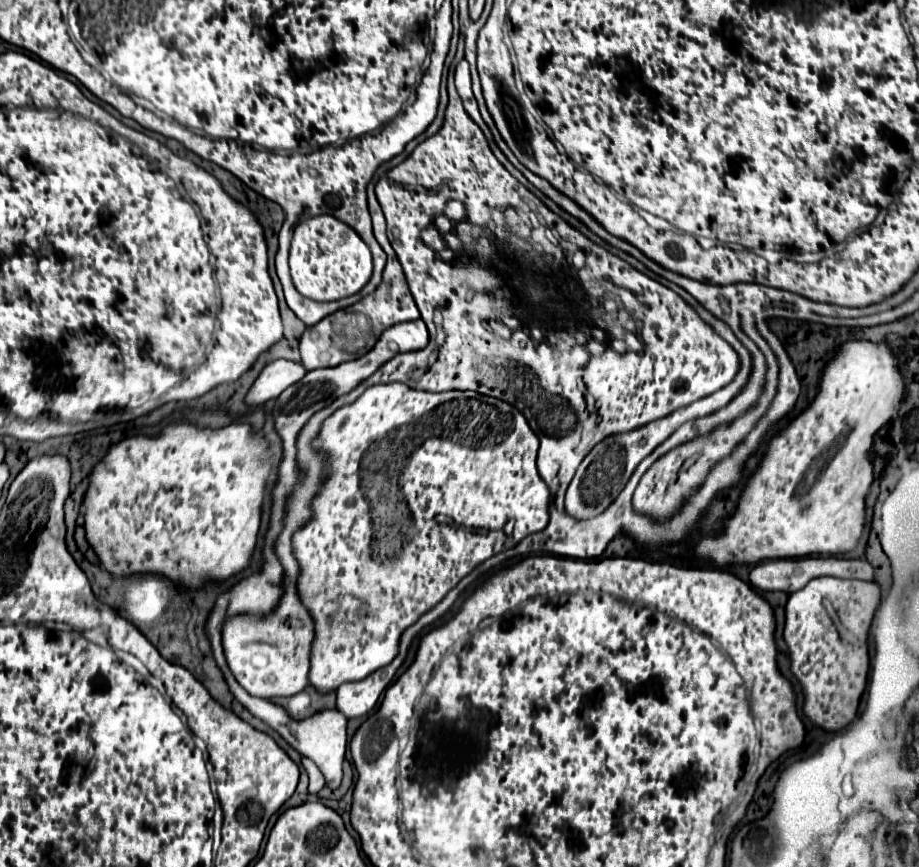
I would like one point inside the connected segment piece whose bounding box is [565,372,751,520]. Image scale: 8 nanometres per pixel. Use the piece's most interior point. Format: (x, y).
(607, 469)

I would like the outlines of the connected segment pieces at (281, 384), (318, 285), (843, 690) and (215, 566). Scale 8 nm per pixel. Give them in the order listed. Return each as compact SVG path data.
M275 360L267 364L251 390L245 396L247 406L259 406L271 398L277 398L287 386L299 382L305 376L305 370L301 364L287 362L287 360Z
M319 214L319 216L313 216L311 220L309 218L303 220L303 224L307 224L307 226L309 226L309 222L311 222L311 228L319 230L319 246L315 246L315 230L305 230L305 226L303 226L303 234L311 234L311 242L307 242L307 246L301 244L301 248L295 248L295 250L291 248L289 250L289 266L291 266L291 276L293 276L293 284L295 284L297 292L311 298L311 300L317 300L317 302L341 300L345 296L357 294L369 282L369 278L373 276L371 250L367 248L363 238L351 226L347 226L345 222L337 220L331 214Z
M823 576L811 580L805 588L793 592L785 606L785 630L783 640L789 648L789 670L799 680L805 702L803 714L817 726L839 732L853 722L859 706L859 698L865 690L869 654L867 654L867 632L871 626L873 612L879 604L879 584L867 580L843 580L833 576Z
M187 422L169 424L159 438L135 436L123 440L107 452L107 458L99 466L95 466L95 474L91 474L91 486L85 498L85 532L87 540L97 552L101 564L111 574L135 574L135 572L161 572L173 580L179 580L185 586L201 586L207 580L225 580L249 564L251 552L255 548L257 530L259 530L259 514L261 502L264 500L267 477L272 460L269 458L268 442L261 431L255 431L249 424L231 424L221 430L199 430Z

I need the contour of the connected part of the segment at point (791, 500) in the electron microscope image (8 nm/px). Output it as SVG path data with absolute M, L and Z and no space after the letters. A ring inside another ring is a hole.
M865 340L845 342L833 362L827 364L821 390L813 404L771 440L761 466L747 480L743 498L735 516L725 524L723 534L717 538L701 538L695 546L695 554L725 566L759 562L765 558L851 552L863 532L865 496L873 482L873 466L869 462L873 436L893 418L899 398L903 398L903 384L899 382L899 370L895 370L895 356L887 346Z

